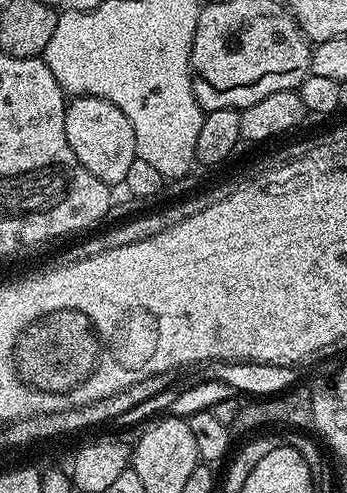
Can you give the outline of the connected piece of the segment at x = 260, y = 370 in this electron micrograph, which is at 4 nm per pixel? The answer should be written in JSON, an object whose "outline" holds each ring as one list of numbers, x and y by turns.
{"outline":[[206,361,202,365,192,367,191,369,174,375,170,379,170,384,165,387,163,391,159,392,159,394,155,394,155,396,151,396,151,398,141,402,138,406,133,406,131,410,125,411,123,415,119,417,119,422,125,426,131,426,145,419,145,421,148,421,164,413,167,410,165,409,166,406,172,407,179,394,207,381,221,381,227,383,238,393,242,394,242,392,245,392,247,396,255,398,268,398,272,395,280,395,288,391,291,387,294,387,300,381,298,370,298,367,284,364,251,363,249,361]]}

